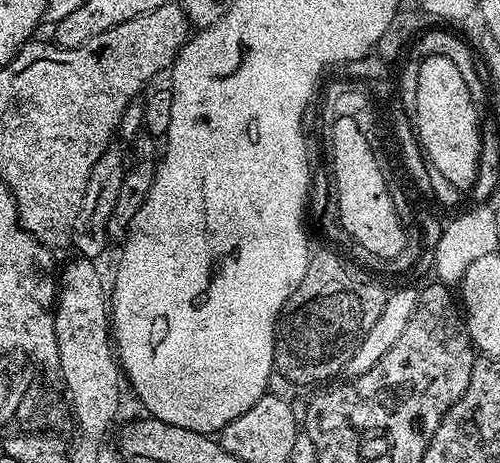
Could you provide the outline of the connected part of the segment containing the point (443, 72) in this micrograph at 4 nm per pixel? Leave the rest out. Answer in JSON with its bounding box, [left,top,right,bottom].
[415,57,482,193]

